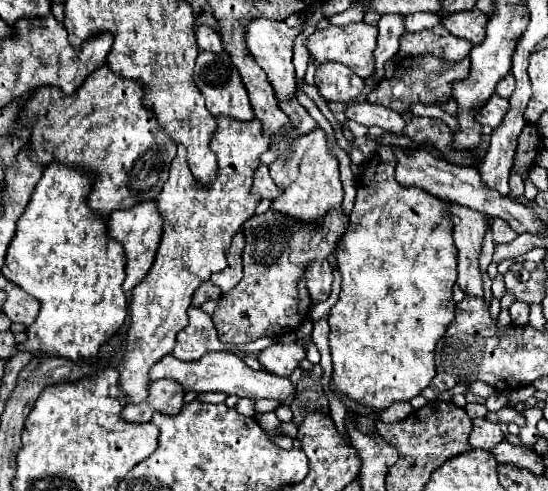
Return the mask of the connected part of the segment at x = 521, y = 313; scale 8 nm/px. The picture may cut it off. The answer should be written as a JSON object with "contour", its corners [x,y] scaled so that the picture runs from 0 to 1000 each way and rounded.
{"contour":[[[940,613],[940,617],[929,625],[929,642],[932,642],[932,654],[936,654],[940,662],[962,662],[965,621],[962,621],[962,617],[951,617],[951,613]]]}

